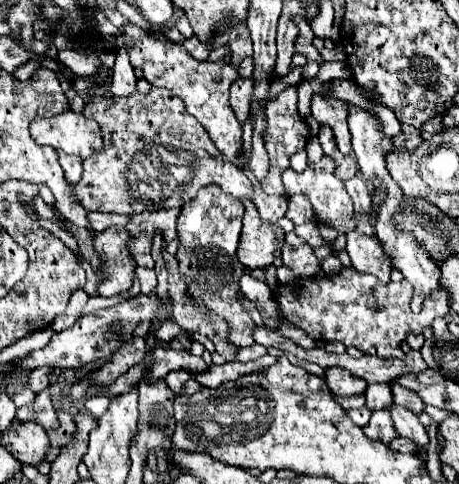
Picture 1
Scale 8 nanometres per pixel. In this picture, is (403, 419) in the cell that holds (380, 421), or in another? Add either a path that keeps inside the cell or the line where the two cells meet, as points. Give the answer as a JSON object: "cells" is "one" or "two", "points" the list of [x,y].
{"cells":"two","points":[[389,408],[390,415],[395,427],[395,432],[398,432],[399,436]]}

